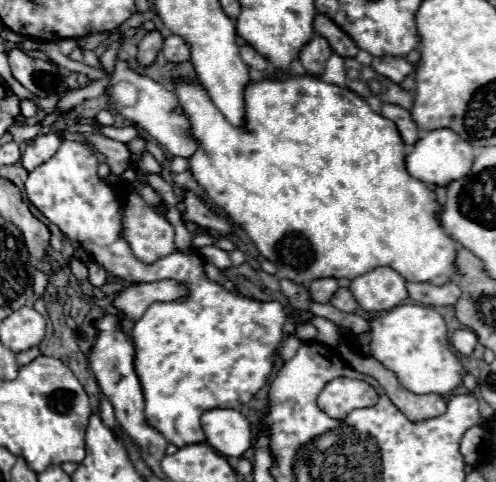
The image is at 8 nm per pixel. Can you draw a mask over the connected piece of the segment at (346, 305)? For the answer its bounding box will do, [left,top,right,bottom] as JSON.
[330,288,358,312]

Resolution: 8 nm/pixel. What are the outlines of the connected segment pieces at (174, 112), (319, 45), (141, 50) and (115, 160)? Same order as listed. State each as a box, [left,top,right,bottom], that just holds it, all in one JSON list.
[[106,61,198,160],[300,36,332,76],[136,30,164,66],[84,134,132,176]]

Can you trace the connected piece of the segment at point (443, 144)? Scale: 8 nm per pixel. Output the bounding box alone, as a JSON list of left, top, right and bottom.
[406,128,474,186]

